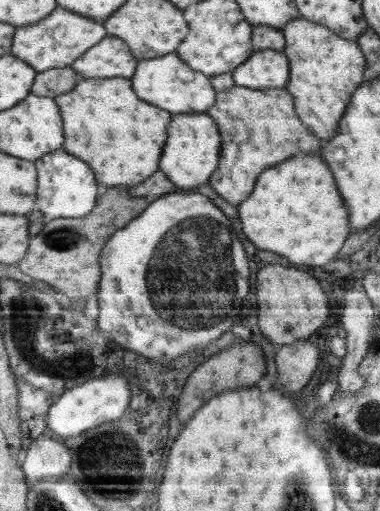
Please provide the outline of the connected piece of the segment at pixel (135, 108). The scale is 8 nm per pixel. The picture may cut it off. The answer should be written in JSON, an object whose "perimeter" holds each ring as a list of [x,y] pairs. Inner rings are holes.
{"perimeter":[[[130,78],[84,79],[76,90],[55,98],[63,109],[67,143],[65,150],[96,168],[103,189],[137,187],[160,170],[160,154],[166,144],[171,112],[142,100]]]}

